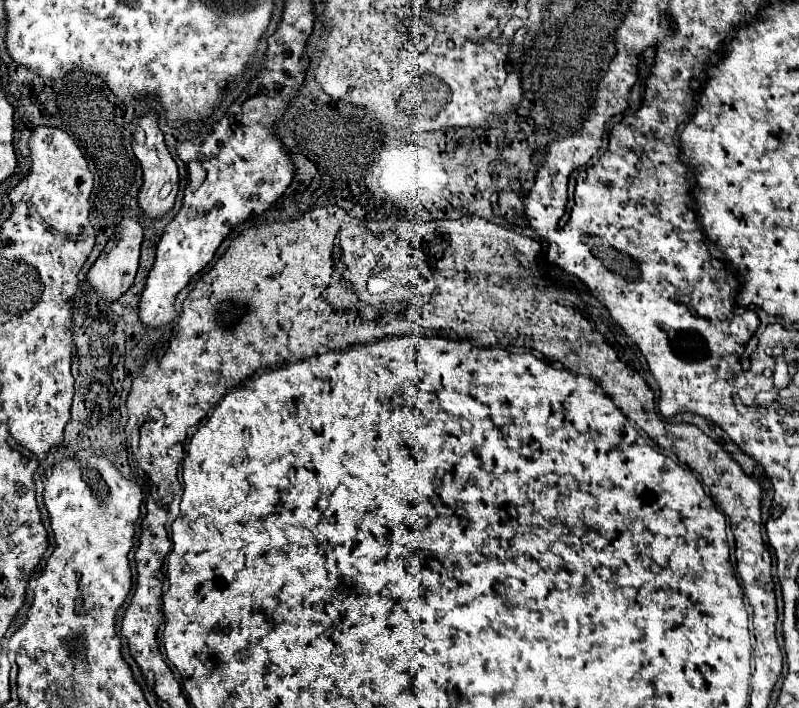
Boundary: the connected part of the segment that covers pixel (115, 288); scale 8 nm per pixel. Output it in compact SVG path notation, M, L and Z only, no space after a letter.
M127 217L117 233L109 239L109 243L105 245L103 253L99 255L99 259L93 263L93 267L87 273L87 281L89 285L97 291L97 295L107 301L113 303L117 301L135 281L135 273L137 273L137 263L139 263L139 247L141 247L141 239L143 239L143 227L137 223L137 219Z

